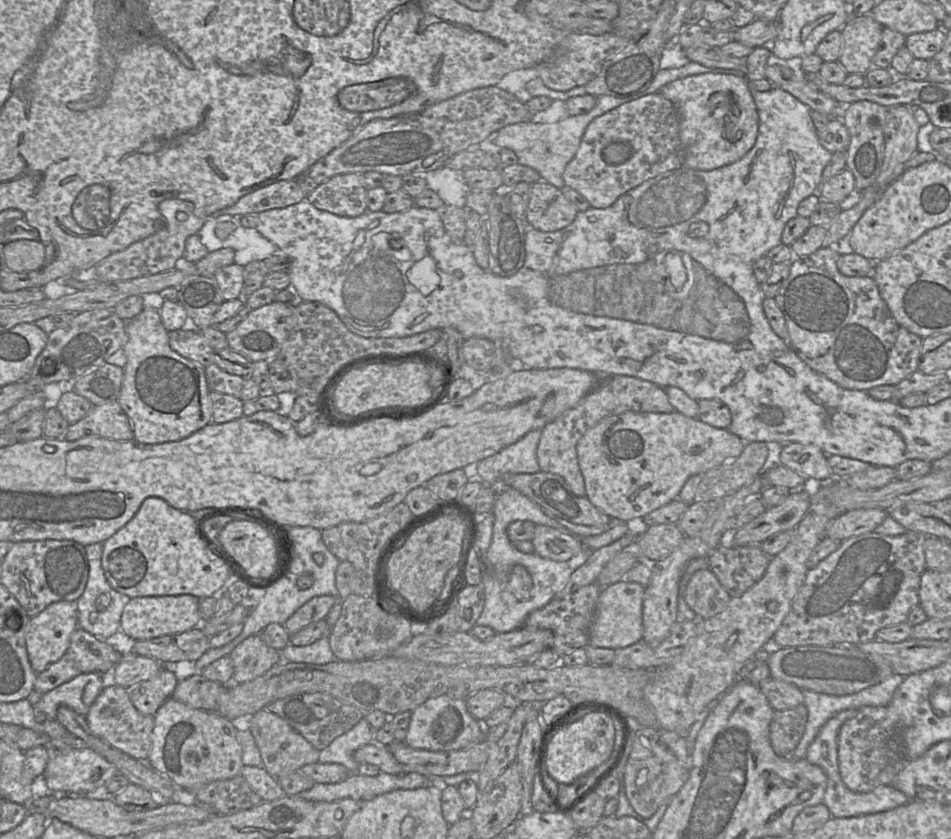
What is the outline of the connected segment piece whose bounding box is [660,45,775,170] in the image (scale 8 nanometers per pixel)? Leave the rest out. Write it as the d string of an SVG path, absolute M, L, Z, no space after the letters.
M769 45L753 48L746 59L746 74L737 76L733 74L703 73L677 79L666 84L661 90L670 100L679 116L679 137L683 150L682 167L695 170L713 170L742 158L755 144L758 135L758 112L754 103L750 82L762 77L766 65L775 65L771 61Z

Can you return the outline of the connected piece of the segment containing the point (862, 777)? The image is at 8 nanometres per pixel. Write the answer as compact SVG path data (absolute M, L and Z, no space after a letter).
M862 707L839 730L839 771L842 781L853 792L866 793L880 785L890 784L907 761L898 733L898 723L893 724L890 707Z

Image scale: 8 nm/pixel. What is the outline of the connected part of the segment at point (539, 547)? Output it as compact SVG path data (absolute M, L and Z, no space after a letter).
M545 525L535 526L531 542L536 554L557 562L567 561L583 549L578 538Z

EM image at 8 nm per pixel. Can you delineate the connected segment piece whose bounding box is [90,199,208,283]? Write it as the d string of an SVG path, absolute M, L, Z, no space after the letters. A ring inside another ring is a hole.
M165 199L159 204L158 210L166 219L165 226L155 234L133 243L128 248L112 253L90 269L94 271L94 275L99 281L103 283L121 282L173 269L176 262L180 258L184 258L186 239L196 234L208 220L192 214L194 205L186 200ZM179 212L188 213L190 216L185 221L179 221L177 219Z

